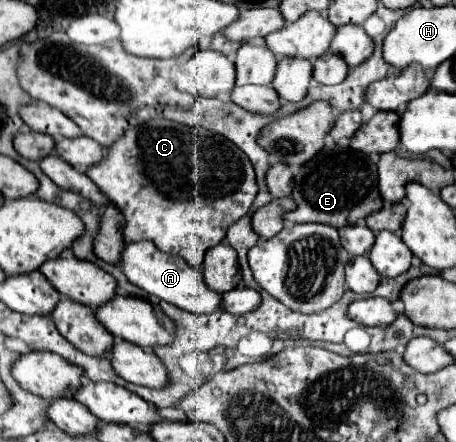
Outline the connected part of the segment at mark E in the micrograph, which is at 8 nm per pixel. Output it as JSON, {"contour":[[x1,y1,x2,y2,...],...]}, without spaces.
{"contour":[[330,142,324,150,306,164,308,174,304,182,296,182,292,198,296,200,296,210,284,214,288,222,320,222,334,228,354,226,356,222,370,216,370,212,382,210,382,196,378,192,378,170,376,164,362,152,342,144]]}

